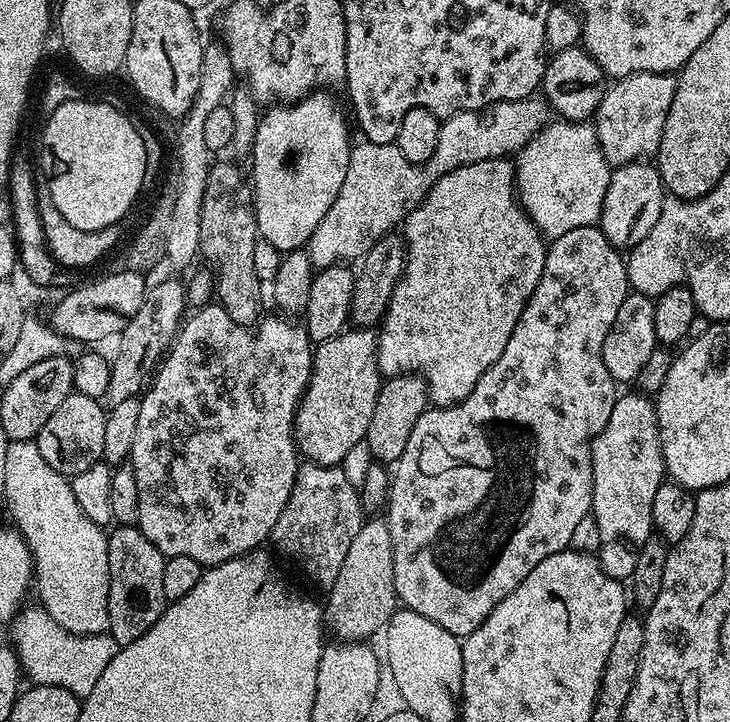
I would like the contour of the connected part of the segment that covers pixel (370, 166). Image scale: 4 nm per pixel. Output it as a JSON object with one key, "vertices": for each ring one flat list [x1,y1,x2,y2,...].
{"vertices":[[540,98,506,100,503,104,494,104,478,112,459,112,441,123,438,150,434,150,434,158,424,164,410,162,394,142,357,143,346,166,346,182,342,182,342,190,338,190,334,206,326,210,326,218,318,222,318,230,314,230,306,245,313,269,352,262,348,260,359,261,374,246,374,242,389,235,396,223,397,227,422,203,442,174,450,174,450,170,458,170,458,166,499,160,519,152,543,130,549,120,550,109]]}

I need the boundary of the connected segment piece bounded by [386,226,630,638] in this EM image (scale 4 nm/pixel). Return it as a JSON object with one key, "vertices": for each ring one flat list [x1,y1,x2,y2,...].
{"vertices":[[582,226,578,230,570,230,566,234,555,237,547,245,546,262,542,266,542,278,538,286,534,286,534,294,530,294,530,302,522,310,518,318,518,326,514,326,514,334,510,342,506,342,506,350,478,378,474,390,462,402,452,404,448,408,429,407,414,422,414,430,410,434,410,442,406,442,406,450,402,450,402,458,396,461,390,476,386,519,390,538,394,546,394,586,397,601,405,609,416,611,431,622,436,622,450,634,463,638,474,634,482,622,542,562,542,558,550,558,550,554,558,554,569,547,568,544,577,539,582,518,592,511,592,440,610,422,610,410,614,410,614,402,618,395,618,381,606,370,602,348,606,342,606,334,614,326,614,318,618,318,618,310,622,310,622,302,628,296,628,266,621,249,613,246,602,234,599,226]]}

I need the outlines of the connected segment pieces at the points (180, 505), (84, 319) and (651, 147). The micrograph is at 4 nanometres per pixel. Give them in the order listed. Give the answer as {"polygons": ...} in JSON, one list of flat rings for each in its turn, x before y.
{"polygons":[[[209,302,203,308,195,309,181,323,172,347,168,349,150,381,150,387,139,397,138,426,135,427,130,455,134,478,138,478,138,527,142,534,146,534,146,538,150,538,150,542,154,542,154,546,158,546,165,558,185,556,194,558,194,562,201,566,211,566,257,551,263,545,260,543,263,540,265,543,271,537,274,522,278,522,278,514,282,514,290,498,290,490,294,490,296,475,301,466,296,446,296,411,312,377,314,342,308,337,303,323,291,324,288,321,291,319,275,315,265,315,255,327,247,328,234,322,234,318,230,318,230,314,226,314,219,303]],[[112,272,109,276,104,276,101,280,96,280,93,284,84,284,73,287,71,290,65,291,64,296,52,308,51,327,61,336,69,341,81,340,84,346,92,346,95,340,104,340,107,336,111,338,119,337,120,331,125,328,130,318,134,318,134,314,138,314,138,306,142,306,144,294,146,291,146,283,136,272]],[[635,72,613,84,616,85,604,93,594,123,603,156,611,167,620,167,655,155,661,144,666,114,670,114,670,102,674,102,676,76,666,72]]]}

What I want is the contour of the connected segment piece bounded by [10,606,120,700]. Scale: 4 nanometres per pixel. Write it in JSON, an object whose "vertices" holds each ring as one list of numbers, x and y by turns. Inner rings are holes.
{"vertices":[[42,606,23,607,13,619,12,641,21,671,33,685,62,686,83,700,94,690,102,671,114,660,120,645,114,642,111,633,98,635,74,635,62,630,54,618]]}

